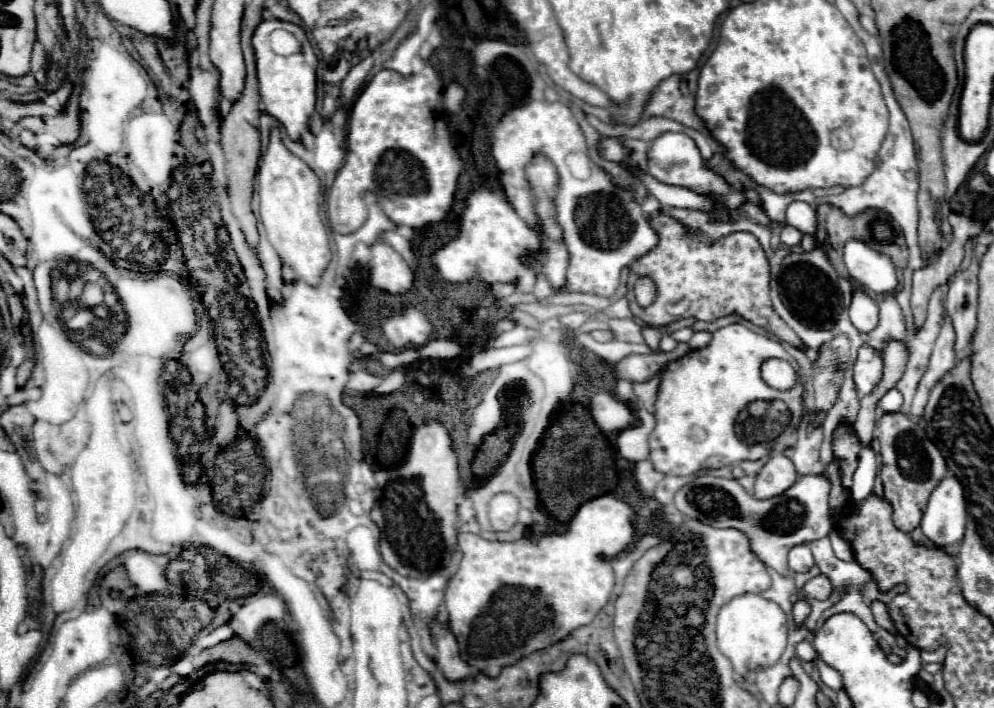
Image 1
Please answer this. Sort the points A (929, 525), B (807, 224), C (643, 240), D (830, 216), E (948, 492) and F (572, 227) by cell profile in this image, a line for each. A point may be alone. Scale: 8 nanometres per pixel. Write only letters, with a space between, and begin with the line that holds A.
A E
B
C F
D

